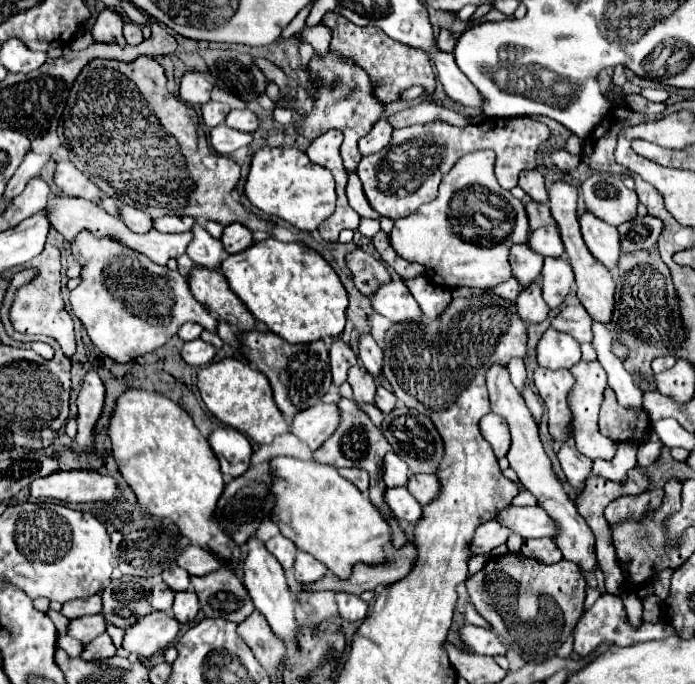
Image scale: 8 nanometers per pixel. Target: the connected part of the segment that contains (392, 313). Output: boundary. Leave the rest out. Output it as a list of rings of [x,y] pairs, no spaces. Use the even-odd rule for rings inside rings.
[[[391,280],[381,284],[375,294],[369,296],[371,306],[381,316],[389,318],[391,322],[419,322],[423,320],[423,312],[407,286],[401,280]]]

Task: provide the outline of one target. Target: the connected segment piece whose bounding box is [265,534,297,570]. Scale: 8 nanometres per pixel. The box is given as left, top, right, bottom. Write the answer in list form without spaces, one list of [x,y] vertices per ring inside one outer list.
[[[273,536],[271,540],[267,540],[267,550],[281,562],[281,566],[285,568],[285,570],[289,570],[289,568],[293,568],[293,562],[295,562],[295,544],[291,542],[291,540],[287,540],[285,536]]]

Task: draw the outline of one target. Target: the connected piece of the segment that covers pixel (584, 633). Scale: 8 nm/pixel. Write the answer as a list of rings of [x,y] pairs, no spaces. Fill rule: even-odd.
[[[605,592],[605,594],[601,594],[601,598],[593,604],[593,608],[591,608],[589,612],[585,612],[585,614],[581,616],[581,620],[577,622],[575,632],[573,632],[573,636],[575,636],[573,650],[579,652],[581,656],[587,656],[589,652],[593,652],[593,650],[595,650],[601,642],[605,642],[605,640],[609,640],[609,642],[613,642],[613,644],[617,644],[617,646],[631,646],[631,644],[635,644],[635,642],[665,638],[665,636],[673,636],[673,634],[677,634],[677,632],[673,630],[673,626],[669,626],[669,624],[665,624],[665,622],[657,622],[657,624],[645,622],[645,624],[643,624],[641,628],[637,628],[637,630],[631,628],[621,598],[615,596],[615,594]]]

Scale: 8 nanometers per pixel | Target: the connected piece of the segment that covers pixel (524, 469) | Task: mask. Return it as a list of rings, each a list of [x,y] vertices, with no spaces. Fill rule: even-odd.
[[[499,364],[491,366],[491,370],[487,372],[487,388],[489,388],[489,398],[491,398],[491,410],[495,414],[499,414],[511,430],[511,448],[507,452],[507,460],[509,460],[511,468],[519,476],[519,482],[537,498],[537,506],[541,506],[545,512],[549,512],[549,516],[553,516],[553,522],[557,524],[557,528],[561,528],[561,532],[557,532],[557,540],[555,540],[557,548],[561,548],[563,558],[577,562],[583,570],[587,570],[587,572],[595,570],[595,564],[597,564],[595,562],[595,536],[593,536],[591,528],[587,526],[587,522],[577,514],[575,504],[571,502],[571,498],[567,496],[567,492],[563,488],[563,482],[553,472],[551,460],[547,458],[543,444],[539,440],[539,432],[533,422],[533,416],[531,416],[529,408],[525,406],[525,400],[519,396],[519,392],[511,384],[509,372]]]

